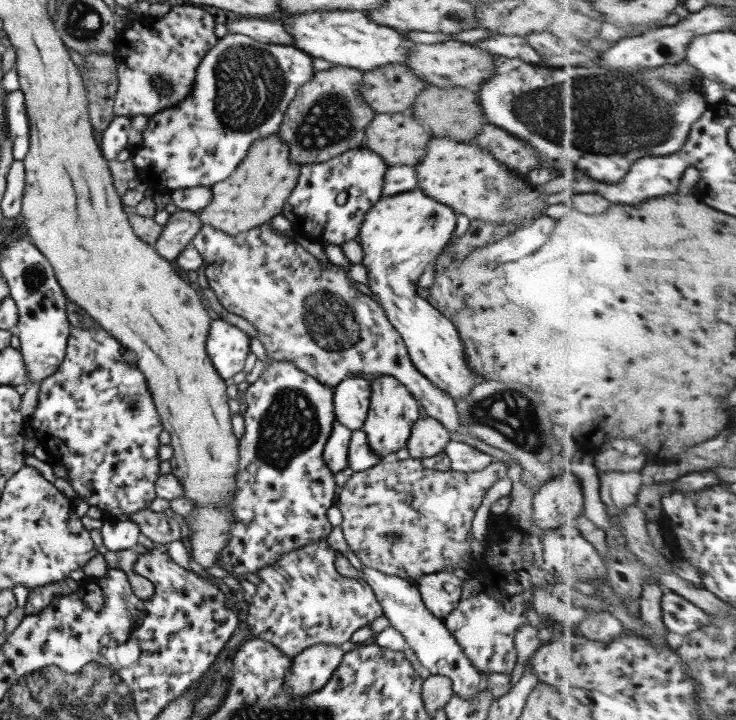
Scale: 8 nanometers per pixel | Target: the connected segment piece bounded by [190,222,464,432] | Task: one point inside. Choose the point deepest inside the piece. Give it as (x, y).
(314, 318)

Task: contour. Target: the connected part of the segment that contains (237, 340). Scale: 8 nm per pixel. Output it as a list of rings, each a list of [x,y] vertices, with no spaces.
[[[213,318],[209,332],[207,332],[207,338],[205,338],[205,351],[207,351],[207,357],[211,359],[211,365],[219,374],[219,377],[228,382],[244,368],[244,358],[250,352],[249,337],[241,329],[231,325],[229,321]]]

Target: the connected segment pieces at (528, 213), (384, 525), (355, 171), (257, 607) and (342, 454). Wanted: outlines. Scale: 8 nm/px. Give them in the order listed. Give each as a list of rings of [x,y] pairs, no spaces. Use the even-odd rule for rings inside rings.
[[[431,138],[429,142],[427,142],[427,150],[425,150],[425,156],[421,158],[421,162],[415,166],[415,176],[417,176],[417,188],[419,190],[423,190],[423,194],[426,194],[429,198],[435,198],[437,202],[445,204],[448,206],[454,213],[463,214],[470,219],[479,219],[481,221],[493,222],[493,223],[503,223],[503,225],[507,225],[507,223],[515,223],[515,221],[523,221],[523,222],[531,222],[531,220],[543,216],[543,214],[547,212],[552,212],[549,206],[545,203],[545,195],[551,189],[554,181],[547,180],[542,177],[533,176],[532,178],[526,180],[522,180],[520,176],[515,172],[507,169],[501,162],[495,160],[495,158],[491,158],[491,153],[487,150],[479,150],[479,146],[467,146],[470,142],[465,142],[465,144],[459,144],[459,142],[453,142],[454,139],[449,140],[449,138]]]
[[[411,457],[389,463],[379,460],[370,469],[351,473],[349,479],[337,488],[334,503],[342,516],[339,527],[343,538],[363,567],[383,574],[411,581],[424,574],[450,570],[459,560],[470,558],[471,544],[467,534],[470,533],[472,516],[488,487],[505,477],[505,468],[508,464],[493,460],[483,470],[462,473],[450,468],[446,471],[430,469],[421,465],[420,459]]]
[[[364,146],[346,150],[323,162],[300,165],[297,183],[280,214],[291,223],[294,235],[309,241],[341,246],[349,240],[356,240],[363,214],[380,197],[385,169],[386,162]],[[339,192],[347,194],[344,204],[335,202]]]
[[[325,536],[325,538],[317,538],[311,544],[299,546],[297,550],[283,554],[277,562],[271,562],[271,566],[263,566],[257,570],[255,574],[259,582],[255,584],[254,595],[248,598],[245,620],[253,637],[270,642],[281,653],[293,658],[305,648],[319,643],[340,646],[350,640],[355,630],[369,625],[375,617],[383,616],[383,609],[377,603],[375,593],[363,578],[352,579],[341,576],[335,570],[335,555],[337,551],[329,548]]]
[[[335,418],[333,419],[331,432],[322,450],[323,462],[333,474],[347,467],[348,442],[351,433],[351,430],[341,425]]]

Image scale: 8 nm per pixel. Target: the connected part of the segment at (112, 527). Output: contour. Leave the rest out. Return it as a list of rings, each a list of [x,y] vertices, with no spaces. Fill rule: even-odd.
[[[105,518],[99,530],[103,546],[111,552],[135,547],[140,533],[139,526],[125,518]]]

